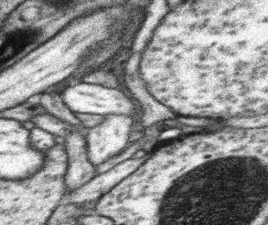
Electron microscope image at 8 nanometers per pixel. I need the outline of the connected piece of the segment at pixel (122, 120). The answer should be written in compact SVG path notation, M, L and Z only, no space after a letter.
M106 115L103 122L88 128L85 136L88 160L96 166L120 154L130 145L130 132L135 128L136 119L130 115Z

